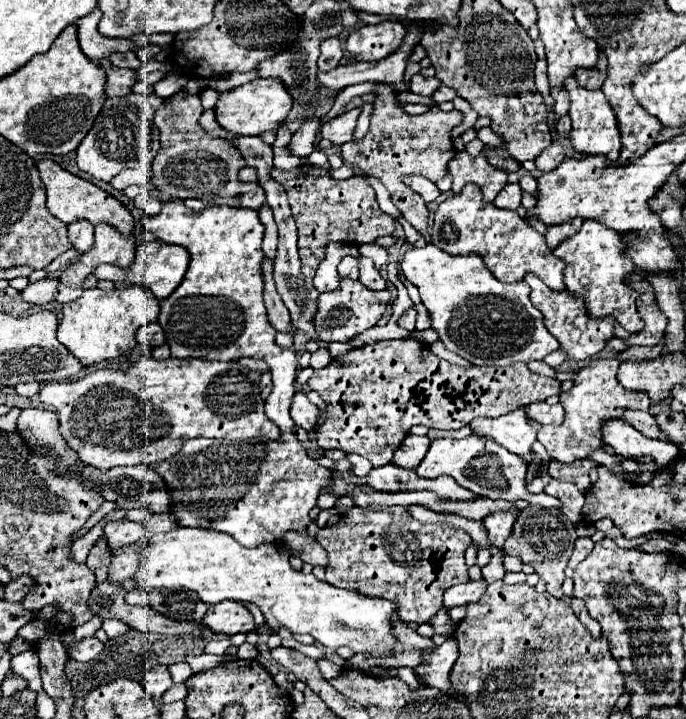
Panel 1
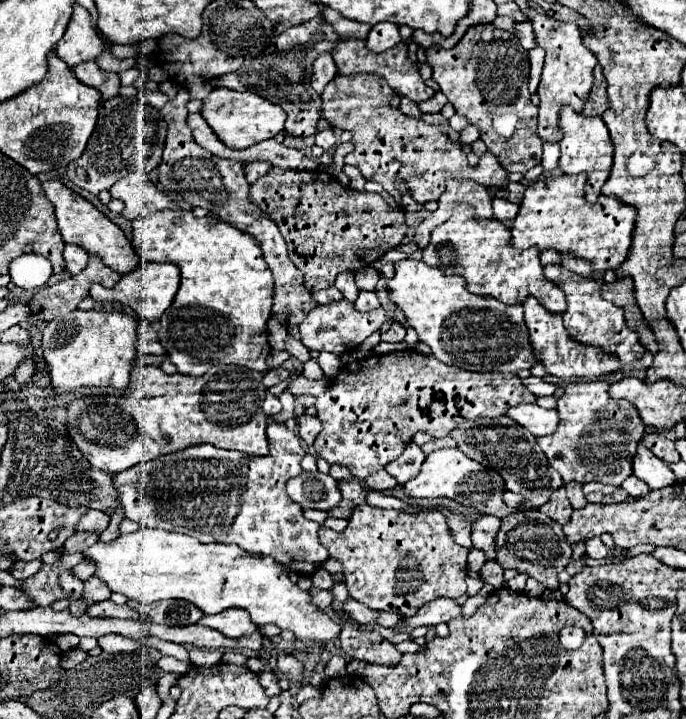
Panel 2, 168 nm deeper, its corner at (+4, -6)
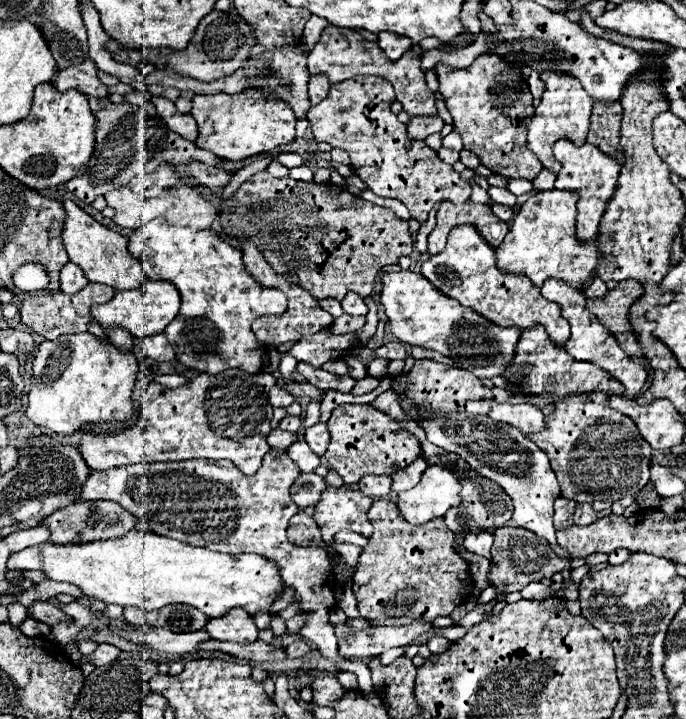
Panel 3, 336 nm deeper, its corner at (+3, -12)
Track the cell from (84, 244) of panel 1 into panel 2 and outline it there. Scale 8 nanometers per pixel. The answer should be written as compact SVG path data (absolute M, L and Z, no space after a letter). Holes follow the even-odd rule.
M67 244L65 246L65 252L63 252L63 260L65 260L65 270L71 276L75 276L75 274L79 274L87 266L89 256L87 256L87 252L83 252L83 248L73 246L73 244Z

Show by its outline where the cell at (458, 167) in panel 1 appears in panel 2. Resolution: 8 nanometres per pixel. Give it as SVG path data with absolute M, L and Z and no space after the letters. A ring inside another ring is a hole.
M447 180L447 188L439 198L439 208L429 214L429 218L425 218L415 232L415 242L419 242L419 248L427 248L429 244L429 236L431 230L435 230L437 224L447 222L447 218L451 216L453 208L457 204L469 204L475 208L477 216L481 218L495 218L493 210L491 210L491 196L489 190L477 182L457 182L457 180Z

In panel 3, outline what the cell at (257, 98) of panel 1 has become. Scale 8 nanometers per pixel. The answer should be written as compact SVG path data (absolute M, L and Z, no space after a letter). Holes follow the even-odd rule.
M248 92L242 94L214 94L194 96L192 116L198 122L196 146L210 150L212 154L226 160L244 160L258 154L268 154L274 148L294 140L296 116L280 100L254 98Z

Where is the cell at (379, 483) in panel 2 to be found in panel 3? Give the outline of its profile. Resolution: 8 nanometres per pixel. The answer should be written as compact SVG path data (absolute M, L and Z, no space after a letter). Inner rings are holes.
M368 474L360 480L360 492L364 492L364 496L370 496L370 498L384 498L390 494L390 484L392 484L392 478L390 476L374 476L374 474Z

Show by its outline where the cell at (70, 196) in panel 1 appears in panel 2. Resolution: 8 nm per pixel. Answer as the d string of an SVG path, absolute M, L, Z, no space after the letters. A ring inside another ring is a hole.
M59 180L43 182L43 190L45 190L47 198L55 206L55 214L57 214L57 222L59 222L59 232L61 232L61 236L63 236L63 240L67 244L77 244L87 254L99 256L105 266L113 268L121 276L129 274L139 264L139 256L133 252L133 248L131 248L129 240L125 238L123 230L117 224L113 224L105 214L101 214L91 202L87 202L83 196L75 194L67 186L63 186Z

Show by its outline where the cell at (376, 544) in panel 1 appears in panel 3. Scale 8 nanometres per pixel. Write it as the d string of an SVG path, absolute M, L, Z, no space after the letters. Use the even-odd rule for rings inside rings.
M376 500L370 510L370 520L374 524L374 534L362 548L358 568L352 578L352 590L362 618L370 620L374 626L402 626L410 624L414 618L434 620L438 616L448 616L458 604L466 602L466 598L472 598L474 580L470 576L468 562L454 550L454 534L442 518L434 518L422 526L412 526L404 520L394 502Z

